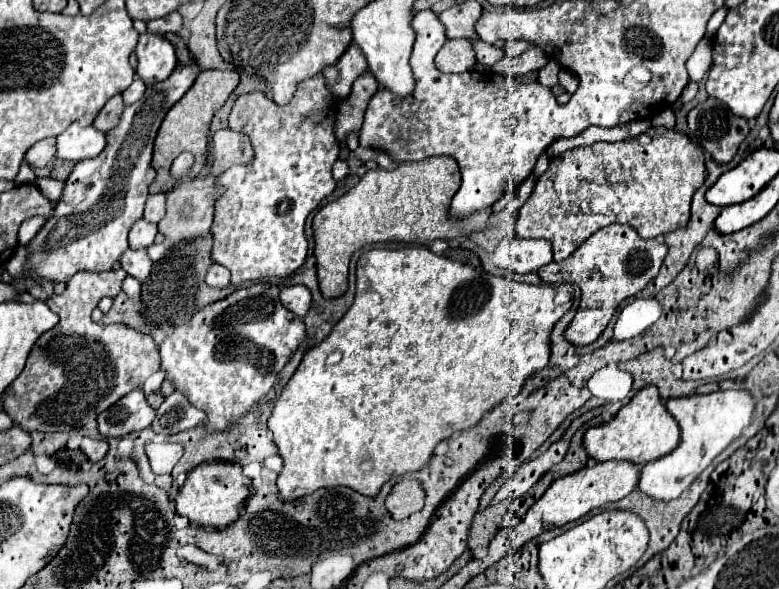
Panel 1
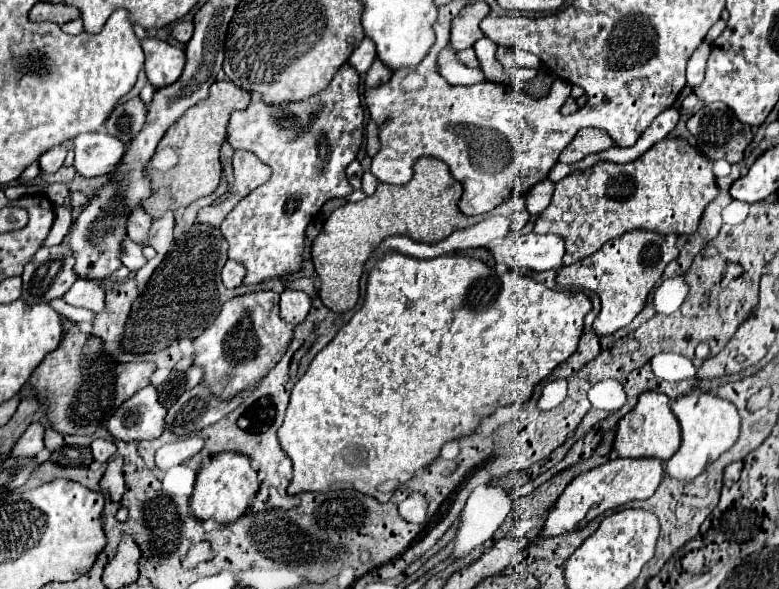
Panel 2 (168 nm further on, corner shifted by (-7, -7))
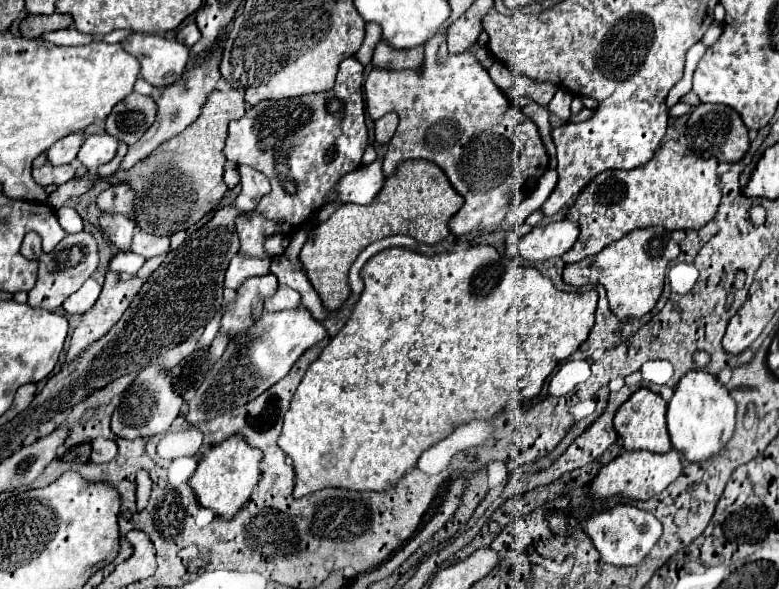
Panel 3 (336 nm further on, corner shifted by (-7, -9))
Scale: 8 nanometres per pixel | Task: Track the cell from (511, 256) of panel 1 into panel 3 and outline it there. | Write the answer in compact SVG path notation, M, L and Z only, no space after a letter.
M555 221L545 227L533 227L531 233L523 235L517 241L519 255L531 263L547 261L553 257L561 257L569 251L579 237L577 223L571 221Z

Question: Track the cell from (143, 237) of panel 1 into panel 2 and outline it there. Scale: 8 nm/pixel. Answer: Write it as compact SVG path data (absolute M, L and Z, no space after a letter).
M135 207L127 219L127 235L135 241L135 243L143 243L147 233L151 227L151 217L143 211L143 207Z

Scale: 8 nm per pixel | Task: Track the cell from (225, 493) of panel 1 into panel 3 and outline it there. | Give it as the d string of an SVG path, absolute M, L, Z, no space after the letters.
M231 437L219 443L217 447L211 447L211 451L199 461L195 475L189 479L189 485L193 487L199 505L215 511L215 515L233 519L235 513L249 501L253 487L259 481L259 461L261 451L253 449L245 443L243 437Z

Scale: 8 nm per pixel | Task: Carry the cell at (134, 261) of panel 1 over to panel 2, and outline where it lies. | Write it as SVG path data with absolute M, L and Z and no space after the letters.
M129 237L123 239L121 263L123 263L125 267L129 267L131 271L137 271L137 269L141 269L141 267L147 263L145 257L143 257L143 253L141 253L141 245L139 245L139 243L133 243Z

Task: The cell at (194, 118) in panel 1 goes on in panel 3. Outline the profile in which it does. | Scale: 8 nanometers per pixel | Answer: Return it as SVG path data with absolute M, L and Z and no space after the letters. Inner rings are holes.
M213 91L201 107L199 117L179 135L161 143L149 157L139 161L129 171L117 171L109 177L109 183L131 183L137 193L137 225L153 235L171 235L197 223L205 213L213 209L211 203L219 201L227 191L223 183L223 145L227 139L227 125L231 119L243 117L245 99L243 91ZM171 173L171 177L167 177Z

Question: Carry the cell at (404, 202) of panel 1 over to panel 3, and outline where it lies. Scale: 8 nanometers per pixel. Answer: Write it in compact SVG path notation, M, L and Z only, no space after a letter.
M409 159L405 163L401 163L397 167L397 173L393 177L389 177L383 185L383 189L377 193L377 197L373 199L371 205L363 207L363 205L351 205L351 203L345 203L341 205L327 221L319 223L307 243L303 245L301 249L301 263L303 263L303 269L313 285L313 289L317 291L317 295L321 297L323 301L323 307L329 309L329 311L337 311L345 301L347 297L351 295L351 289L349 289L349 283L347 283L347 275L349 275L349 267L353 265L353 261L357 259L357 255L367 247L371 245L373 241L377 239L383 239L387 235L409 235L413 239L417 239L419 243L427 243L427 245L435 245L435 243L441 243L443 239L447 239L451 235L451 229L449 229L449 219L463 207L463 197L453 189L453 185L449 183L447 175L431 161L425 161L425 159Z

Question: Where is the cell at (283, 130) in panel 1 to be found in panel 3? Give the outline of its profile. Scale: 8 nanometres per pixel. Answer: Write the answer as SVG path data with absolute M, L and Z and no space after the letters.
M349 57L339 65L337 81L331 91L313 93L295 99L279 99L279 101L261 101L255 107L247 109L247 113L229 123L229 137L225 143L225 157L235 165L245 163L261 173L265 173L271 181L271 193L261 197L257 207L249 213L243 213L235 219L235 229L241 241L239 253L249 257L267 259L265 241L273 235L291 235L297 229L305 227L315 219L319 209L337 197L335 185L345 175L355 171L361 165L363 151L367 147L367 127L365 124L365 102L363 99L363 65Z

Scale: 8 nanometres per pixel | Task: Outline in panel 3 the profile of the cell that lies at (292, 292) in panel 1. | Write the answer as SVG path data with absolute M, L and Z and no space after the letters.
M279 285L277 293L273 297L269 297L269 301L265 301L265 311L287 311L287 309L299 309L301 307L301 295L299 291Z

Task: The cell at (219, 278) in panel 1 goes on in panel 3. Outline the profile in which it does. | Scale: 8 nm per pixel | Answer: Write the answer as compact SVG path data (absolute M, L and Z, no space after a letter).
M235 255L225 273L225 287L237 289L249 277L261 277L269 273L271 261L261 261L257 257L241 257Z

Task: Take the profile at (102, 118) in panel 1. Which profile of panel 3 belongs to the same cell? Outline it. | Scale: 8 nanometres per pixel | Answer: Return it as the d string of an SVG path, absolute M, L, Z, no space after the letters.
M131 93L121 103L117 103L109 113L105 121L107 133L127 145L133 145L153 125L155 111L157 109L151 97Z

